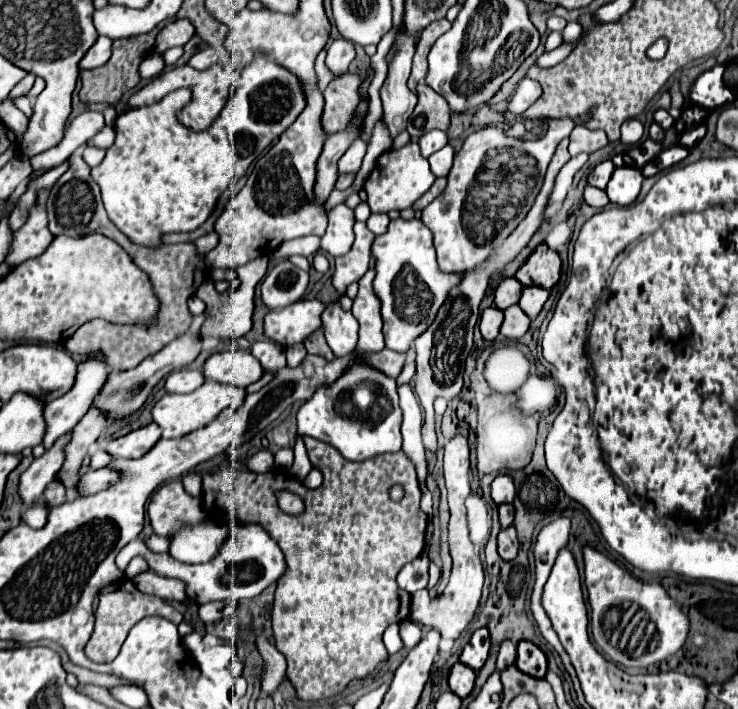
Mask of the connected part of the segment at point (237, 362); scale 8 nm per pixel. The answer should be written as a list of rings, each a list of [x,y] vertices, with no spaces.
[[[248,350],[218,352],[204,362],[202,374],[208,380],[232,384],[236,388],[246,388],[248,384],[262,378],[262,366]]]

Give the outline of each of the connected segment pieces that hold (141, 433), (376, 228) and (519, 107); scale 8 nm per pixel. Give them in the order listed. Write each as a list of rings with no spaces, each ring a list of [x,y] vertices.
[[[148,424],[144,428],[132,430],[126,436],[120,436],[112,442],[106,444],[106,452],[110,456],[118,456],[118,458],[140,458],[144,456],[156,442],[160,440],[160,428],[156,428],[156,424]]]
[[[372,214],[368,220],[366,220],[366,226],[378,236],[378,234],[384,234],[386,228],[388,228],[388,214]]]
[[[524,78],[524,80],[518,84],[514,96],[510,98],[506,112],[508,112],[508,114],[520,114],[520,112],[522,112],[524,108],[528,108],[540,94],[542,94],[540,84],[536,84],[536,82],[530,80],[530,78]]]

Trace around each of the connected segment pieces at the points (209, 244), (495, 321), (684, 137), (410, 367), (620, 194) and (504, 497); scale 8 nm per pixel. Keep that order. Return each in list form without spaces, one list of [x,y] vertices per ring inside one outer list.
[[[216,232],[204,234],[204,236],[200,236],[200,238],[194,242],[194,246],[198,248],[198,252],[200,252],[202,256],[204,256],[204,254],[208,254],[216,244],[218,244],[218,234],[216,234]]]
[[[496,306],[486,308],[480,318],[480,332],[482,332],[484,340],[492,342],[498,336],[500,326],[502,326],[502,310],[498,310]]]
[[[699,124],[690,128],[680,135],[679,143],[686,147],[693,146],[696,142],[701,140],[707,132],[705,124]]]
[[[410,356],[410,358],[406,360],[406,364],[404,364],[404,368],[402,368],[400,376],[398,376],[398,384],[410,382],[410,380],[412,380],[412,376],[414,376],[414,372],[416,372],[416,362],[414,362],[414,358]]]
[[[628,166],[616,168],[606,188],[610,202],[618,206],[630,206],[640,194],[642,180],[644,176],[642,176],[642,170],[638,168],[628,168]]]
[[[498,474],[492,482],[492,500],[496,504],[506,504],[506,502],[512,502],[516,496],[516,488],[514,488],[514,482],[508,474]]]

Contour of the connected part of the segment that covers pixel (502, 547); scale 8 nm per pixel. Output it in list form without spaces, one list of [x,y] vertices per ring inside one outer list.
[[[514,526],[502,528],[502,530],[498,532],[498,554],[500,554],[504,560],[516,558],[516,554],[518,554],[518,538],[516,538]]]

